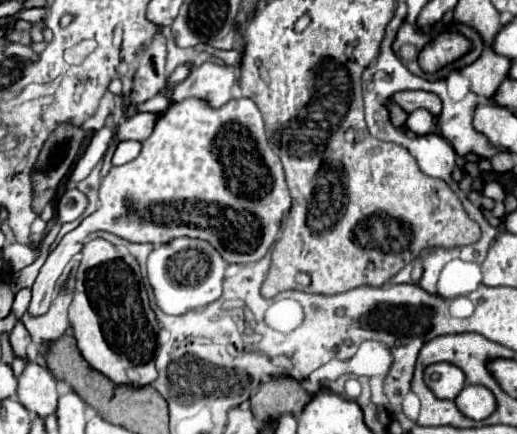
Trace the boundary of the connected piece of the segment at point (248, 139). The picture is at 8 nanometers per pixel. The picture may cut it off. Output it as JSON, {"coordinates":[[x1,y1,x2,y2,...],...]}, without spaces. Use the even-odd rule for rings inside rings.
{"coordinates":[[187,98,183,102,171,104,155,122,151,136,143,142,141,154,123,164,113,166,111,172,103,178,99,188,101,208,91,216,83,218,81,224,63,236,57,248,47,256,39,276,31,288,33,298,29,304,31,316,41,316,49,310,55,294,57,282,75,252,83,248,85,238,91,232,107,230,129,242,151,242,161,244,179,236,201,238,213,244,217,252,233,264,249,264,261,260,271,244,275,242,283,218,289,214,291,198,283,176,283,166,277,154,269,148,261,112,255,102,249,98,231,100,223,108,213,110,205,102]]}

